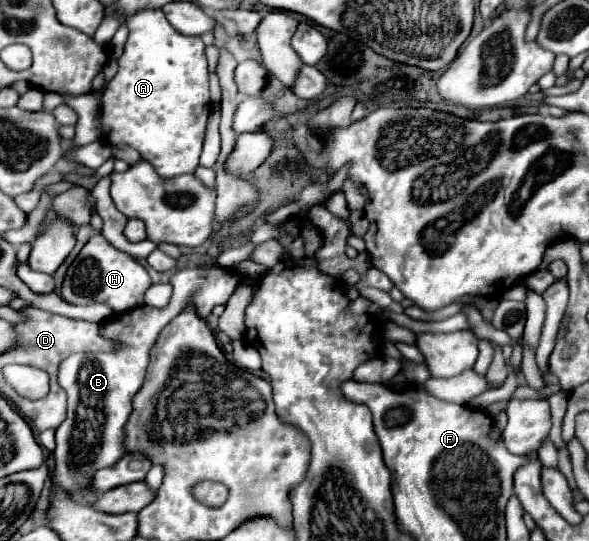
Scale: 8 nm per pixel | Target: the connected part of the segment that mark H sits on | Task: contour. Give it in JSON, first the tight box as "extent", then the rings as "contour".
{"extent":[61,234,151,314],"contour":[[[95,234],[69,266],[61,286],[61,298],[75,306],[107,304],[115,314],[119,314],[141,306],[143,294],[149,286],[151,278],[135,258],[111,246],[103,234]]]}

